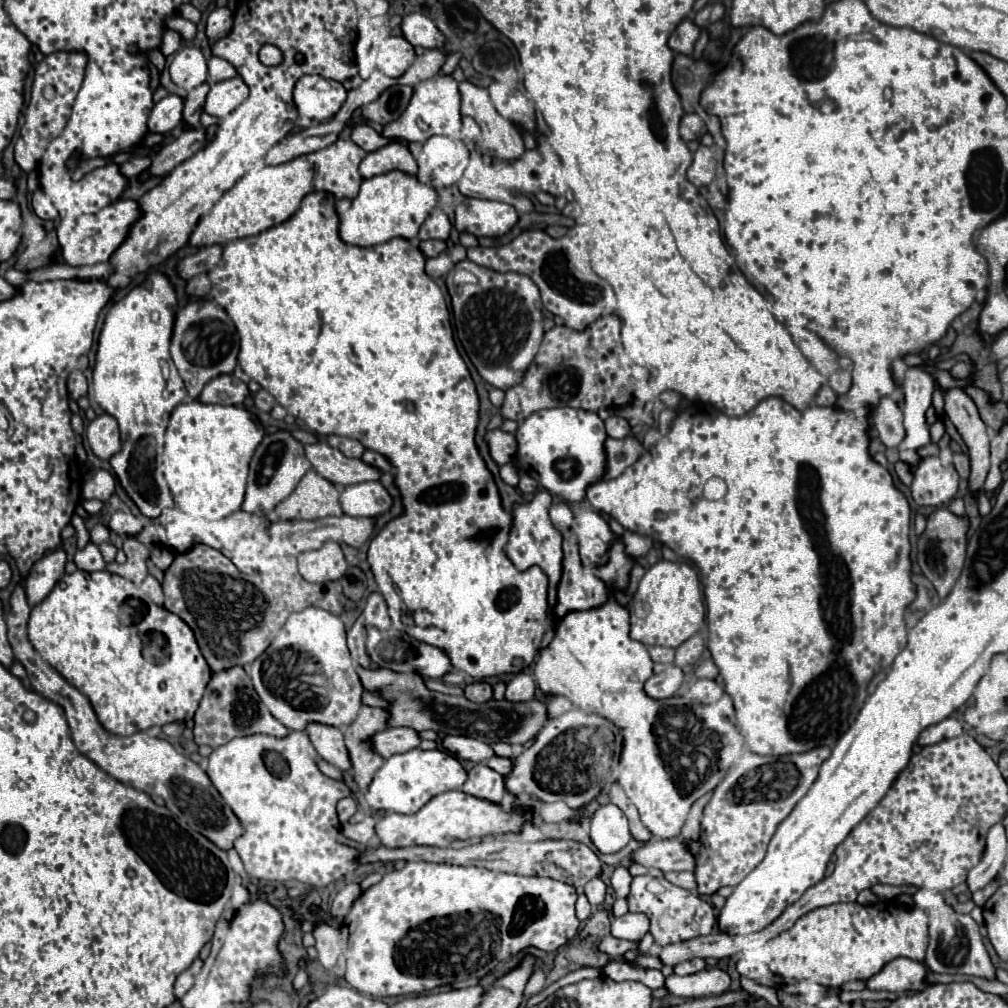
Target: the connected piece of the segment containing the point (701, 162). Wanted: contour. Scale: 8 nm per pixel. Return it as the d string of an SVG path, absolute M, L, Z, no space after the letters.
M700 144L700 148L694 154L694 162L688 168L688 180L698 188L708 186L714 180L714 168L716 168L716 160L714 160L710 148Z

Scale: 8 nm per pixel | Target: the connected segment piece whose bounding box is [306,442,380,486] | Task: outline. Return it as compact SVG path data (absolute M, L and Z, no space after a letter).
M326 442L308 444L306 456L314 470L332 484L350 486L368 480L380 480L380 470L368 466L360 458L346 458L344 454L340 454L340 450L328 446Z

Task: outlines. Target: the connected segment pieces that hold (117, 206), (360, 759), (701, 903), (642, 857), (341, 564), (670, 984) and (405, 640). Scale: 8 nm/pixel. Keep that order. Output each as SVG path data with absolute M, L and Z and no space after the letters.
M118 200L96 214L82 214L80 218L60 220L58 242L62 248L64 262L70 266L90 266L90 264L108 262L112 252L124 242L128 228L136 222L138 216L140 216L140 210L134 200Z
M362 706L356 720L344 730L346 748L350 754L352 770L354 770L354 782L360 790L366 790L372 782L374 772L382 766L382 758L372 750L370 736L378 730L386 728L386 710L380 708L368 708Z
M648 874L636 876L632 880L632 890L626 900L628 900L630 912L646 914L650 918L650 934L654 936L654 940L660 946L710 934L716 924L716 914L704 898L696 896L690 890L684 890L684 888L670 884L666 878L654 878Z
M666 838L666 840L646 842L636 852L632 852L630 860L638 862L646 868L658 868L662 872L694 868L694 858L686 850L682 838Z
M326 542L318 550L310 550L298 556L300 576L308 582L330 582L340 580L346 570L346 558L338 542Z
M706 968L696 974L678 976L672 974L664 980L664 988L682 998L702 998L702 996L720 996L728 990L730 976L720 968Z
M376 628L366 630L366 652L370 660L382 668L390 668L394 672L416 672L422 678L442 678L446 672L452 670L452 664L444 652L440 652L430 644L416 642L396 630L386 630L386 632Z

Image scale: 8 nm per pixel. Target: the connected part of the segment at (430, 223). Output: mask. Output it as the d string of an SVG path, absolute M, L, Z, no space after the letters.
M436 208L428 218L426 222L420 226L420 232L418 232L418 240L430 240L430 238L440 238L440 240L446 240L448 234L450 234L450 220L448 216Z

